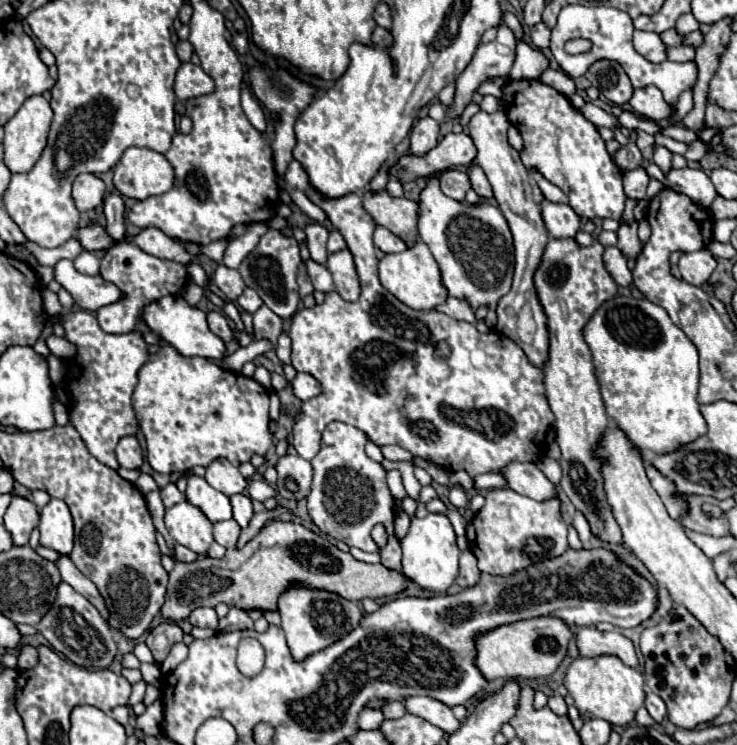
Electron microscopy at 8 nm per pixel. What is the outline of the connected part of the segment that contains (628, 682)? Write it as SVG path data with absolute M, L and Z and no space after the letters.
M604 654L596 658L576 658L564 678L564 686L568 688L570 696L574 698L574 704L578 712L586 718L604 718L612 726L626 726L634 720L636 710L644 704L644 680L642 674L624 662L620 658Z

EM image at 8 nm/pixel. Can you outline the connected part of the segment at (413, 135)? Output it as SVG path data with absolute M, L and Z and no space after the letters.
M430 116L416 120L416 124L410 132L412 154L428 154L428 150L432 150L432 146L436 146L436 142L438 142L438 132L440 132L440 124L436 120L432 120Z

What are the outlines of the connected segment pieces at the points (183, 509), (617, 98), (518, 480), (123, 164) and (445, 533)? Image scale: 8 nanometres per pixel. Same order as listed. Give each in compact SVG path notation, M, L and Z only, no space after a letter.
M186 500L168 508L164 520L170 536L196 554L206 554L210 544L214 542L212 522L204 516L200 508Z
M600 60L594 66L590 66L586 78L592 82L592 86L596 84L604 98L608 98L612 104L622 106L632 98L632 82L618 62Z
M512 462L498 472L506 478L508 488L512 488L522 496L530 496L534 500L546 500L556 494L554 484L548 478L544 478L536 462Z
M128 148L114 168L114 186L122 196L146 200L168 192L174 184L174 170L164 154L150 148Z
M430 512L424 518L412 516L410 530L404 536L402 544L402 572L414 580L418 586L432 592L446 592L450 584L456 580L459 571L460 548L456 544L454 528L446 514Z

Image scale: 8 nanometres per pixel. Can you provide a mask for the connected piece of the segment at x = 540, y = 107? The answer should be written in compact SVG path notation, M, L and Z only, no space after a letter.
M510 80L504 86L502 100L508 120L518 128L524 140L524 150L520 152L524 166L540 170L550 182L554 182L568 196L570 206L580 218L620 220L626 200L622 172L606 152L596 126L588 122L564 94L538 80Z

